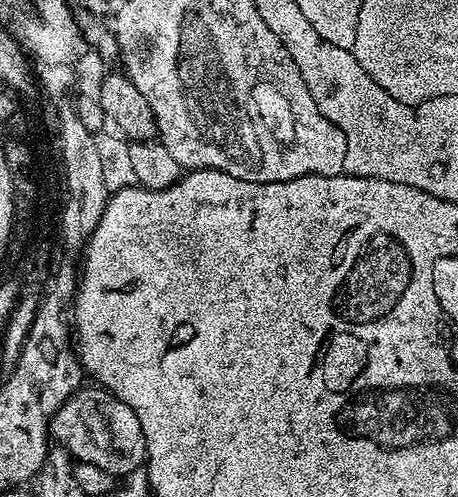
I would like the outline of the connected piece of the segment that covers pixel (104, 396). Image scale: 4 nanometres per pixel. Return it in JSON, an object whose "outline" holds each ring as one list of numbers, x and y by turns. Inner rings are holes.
{"outline":[[81,387,51,419,50,433,65,446,75,460,82,464,96,464,113,475,143,470,146,465,146,439,138,415,124,401,112,396,107,389]]}

